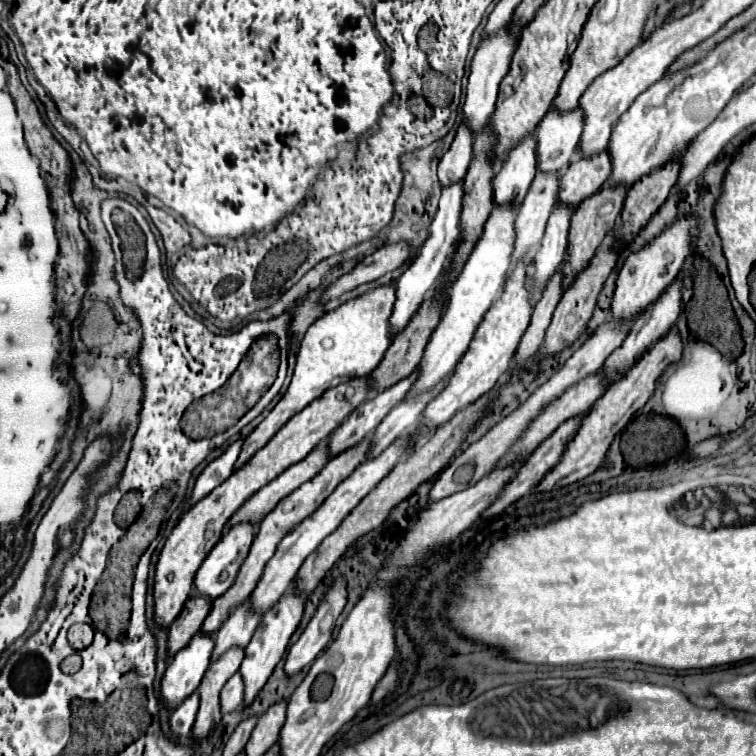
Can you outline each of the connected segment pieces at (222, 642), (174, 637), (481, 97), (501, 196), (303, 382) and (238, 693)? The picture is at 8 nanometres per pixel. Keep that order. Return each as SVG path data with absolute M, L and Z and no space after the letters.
M248 602L240 604L238 608L234 608L232 616L224 622L224 626L220 628L216 640L214 640L214 650L212 650L212 662L216 662L224 652L228 652L232 646L238 646L238 648L246 648L248 642L252 640L252 634L258 626L258 616L250 614L250 608Z
M190 596L184 604L184 610L174 620L174 624L168 630L168 658L174 658L180 648L184 648L192 636L200 630L204 618L208 616L212 608L212 602L202 596Z
M508 26L502 28L498 34L494 34L488 40L482 40L474 60L472 60L472 68L470 68L470 76L468 76L468 88L466 88L466 100L464 100L464 124L468 126L468 130L472 132L472 136L478 136L478 132L488 124L490 116L492 116L492 108L496 104L496 96L498 96L498 86L500 80L504 78L504 74L508 72L508 64L510 64L510 56L514 50L514 40L508 38Z
M528 136L516 148L512 148L512 152L508 152L500 172L492 180L496 206L508 206L508 204L520 206L524 202L524 196L536 176L534 148L536 138Z
M384 284L378 286L358 298L352 298L344 304L340 304L336 310L324 312L306 332L300 352L296 370L292 376L292 382L282 396L282 400L272 408L272 412L258 424L258 428L244 440L242 452L236 460L236 470L244 466L260 448L268 444L268 440L298 412L302 412L312 400L320 398L328 388L334 388L336 384L344 384L356 376L370 374L380 360L384 358L388 346L392 344L392 332L390 332L390 314L396 302L396 286Z
M236 672L222 688L220 692L220 710L222 714L230 714L234 710L238 710L242 706L244 700L244 684L242 684L242 676Z

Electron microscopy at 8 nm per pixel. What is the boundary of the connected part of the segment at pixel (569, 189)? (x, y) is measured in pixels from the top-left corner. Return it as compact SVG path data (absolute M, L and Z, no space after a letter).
M600 152L590 160L576 160L568 166L564 176L560 178L562 186L558 190L558 202L568 208L578 208L582 200L596 194L610 176L610 154Z

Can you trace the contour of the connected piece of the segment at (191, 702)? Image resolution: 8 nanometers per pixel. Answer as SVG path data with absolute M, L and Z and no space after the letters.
M198 692L188 696L182 706L170 716L170 728L176 736L188 736L194 726L194 718L198 712Z

